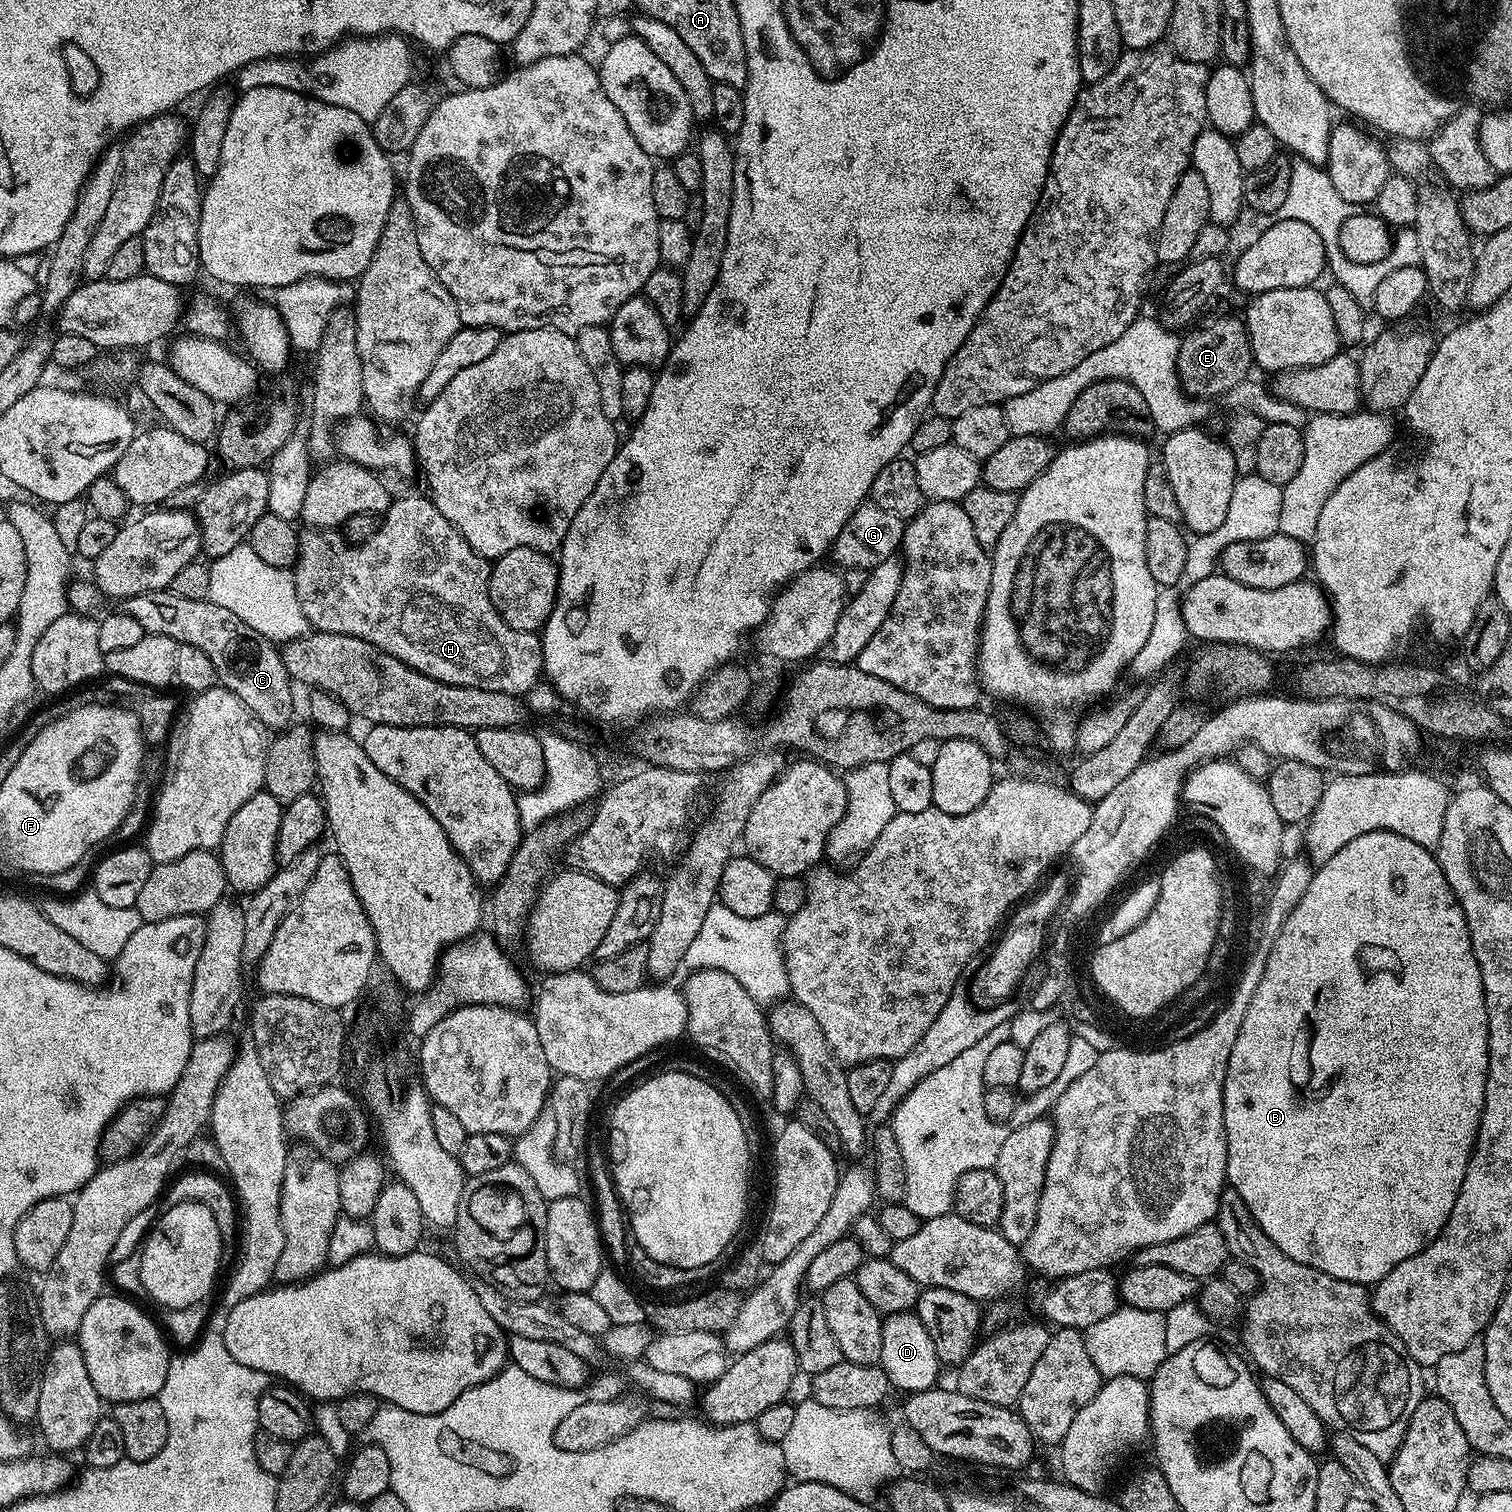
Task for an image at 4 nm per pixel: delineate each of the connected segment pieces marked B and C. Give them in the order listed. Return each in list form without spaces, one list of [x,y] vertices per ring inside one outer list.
[[[1376,830],[1370,834],[1362,834],[1354,838],[1354,842],[1346,842],[1330,862],[1319,865],[1315,869],[1306,894],[1302,894],[1302,902],[1294,906],[1290,918],[1282,926],[1276,936],[1266,962],[1266,970],[1262,974],[1262,982],[1258,982],[1258,990],[1254,990],[1254,998],[1250,998],[1250,1010],[1246,1010],[1246,1019],[1238,1030],[1238,1038],[1234,1042],[1234,1050],[1230,1052],[1228,1069],[1224,1079],[1224,1129],[1226,1130],[1226,1170],[1227,1183],[1246,1202],[1250,1214],[1262,1226],[1262,1230],[1286,1254],[1286,1258],[1294,1258],[1294,1262],[1302,1262],[1306,1266],[1314,1266],[1314,1270],[1322,1270],[1334,1278],[1342,1278],[1346,1282],[1375,1286],[1380,1283],[1394,1266],[1406,1262],[1406,1258],[1414,1258],[1443,1230],[1448,1221],[1450,1210],[1458,1198],[1458,1190],[1462,1186],[1462,1178],[1466,1178],[1468,1159],[1476,1146],[1476,1135],[1480,1132],[1480,1115],[1484,1113],[1484,1091],[1488,1081],[1488,1007],[1484,997],[1484,987],[1480,977],[1480,967],[1472,953],[1470,930],[1466,926],[1466,918],[1462,906],[1456,901],[1456,895],[1446,882],[1446,874],[1442,874],[1442,866],[1436,861],[1429,849],[1418,846],[1418,842],[1410,842],[1410,838],[1402,838],[1402,834],[1394,834],[1386,830]]]
[[[171,590],[129,596],[127,600],[123,601],[122,611],[129,615],[134,622],[138,622],[149,636],[169,636],[174,638],[177,644],[198,646],[198,650],[204,651],[210,658],[210,662],[214,662],[217,681],[223,687],[229,688],[252,711],[254,718],[258,718],[258,722],[264,724],[265,729],[283,730],[293,723],[292,688],[294,689],[294,681],[288,675],[286,666],[282,662],[280,648],[262,634],[256,633],[250,626],[246,626],[246,623],[242,622],[242,618],[238,618],[233,611],[216,605],[210,599],[178,598],[178,594],[174,594]]]

